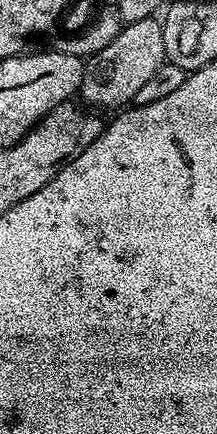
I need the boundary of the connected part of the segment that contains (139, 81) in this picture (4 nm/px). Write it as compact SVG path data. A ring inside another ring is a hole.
M153 17L127 24L97 55L87 56L84 80L80 83L79 98L89 108L116 107L124 109L135 100L138 89L149 77L154 77L166 61L164 54L164 29L159 18Z

